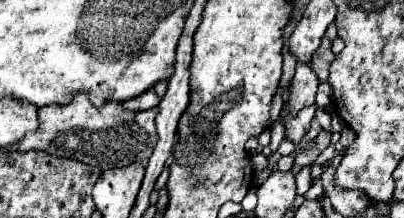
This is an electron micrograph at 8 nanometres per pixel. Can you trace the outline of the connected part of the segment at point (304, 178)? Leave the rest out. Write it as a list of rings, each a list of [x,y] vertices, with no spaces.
[[[306,165],[306,168],[300,170],[300,174],[295,177],[296,179],[296,192],[302,196],[308,188],[310,188],[310,165]]]

